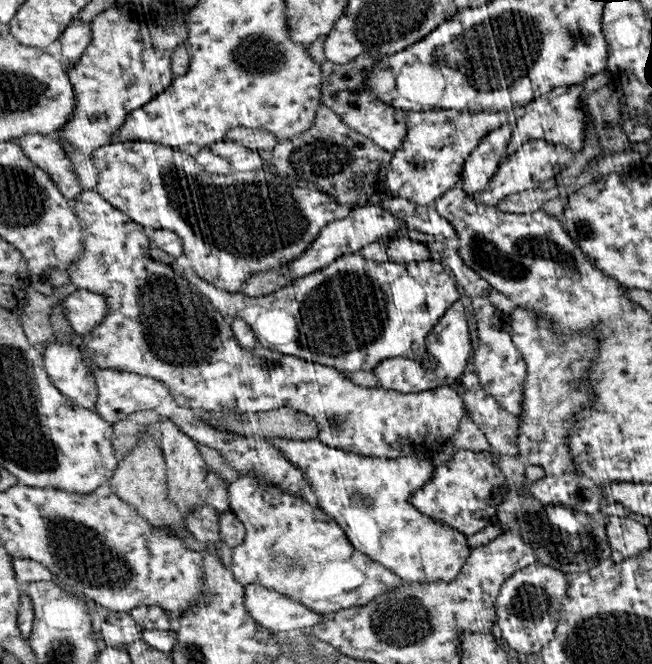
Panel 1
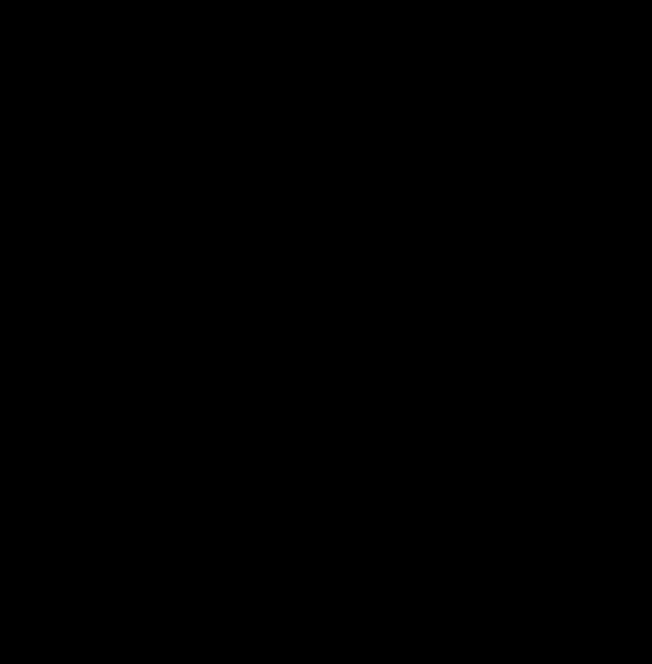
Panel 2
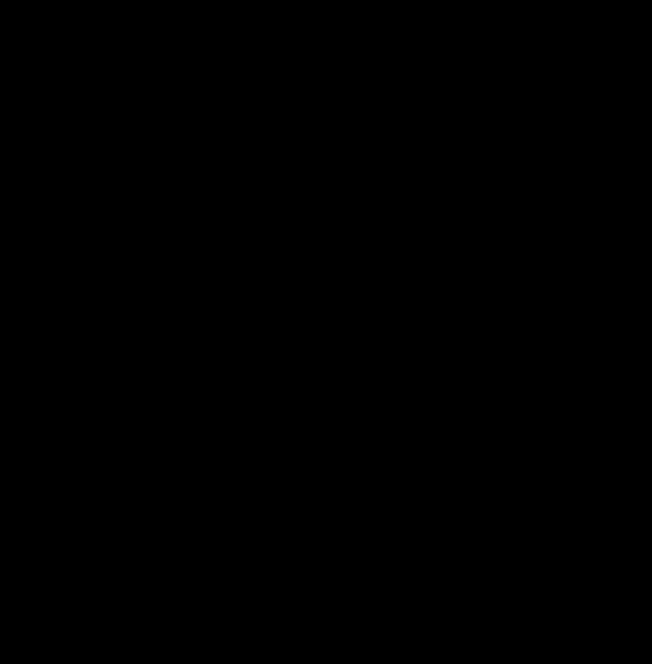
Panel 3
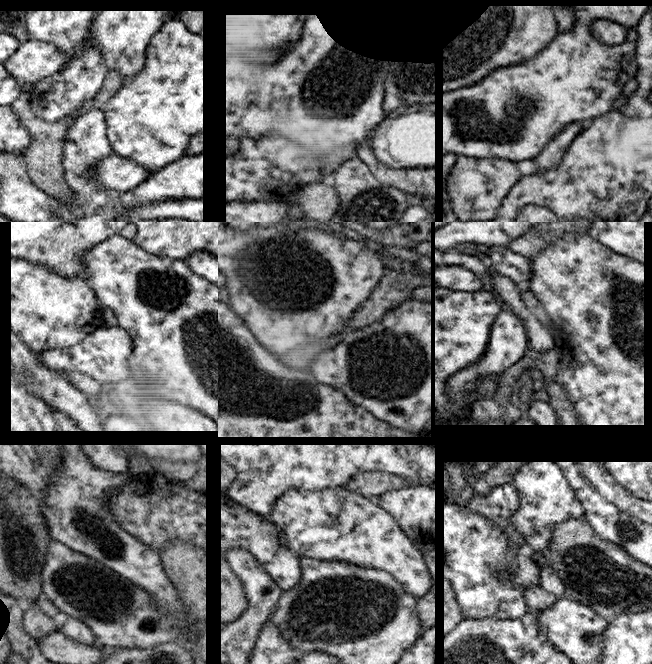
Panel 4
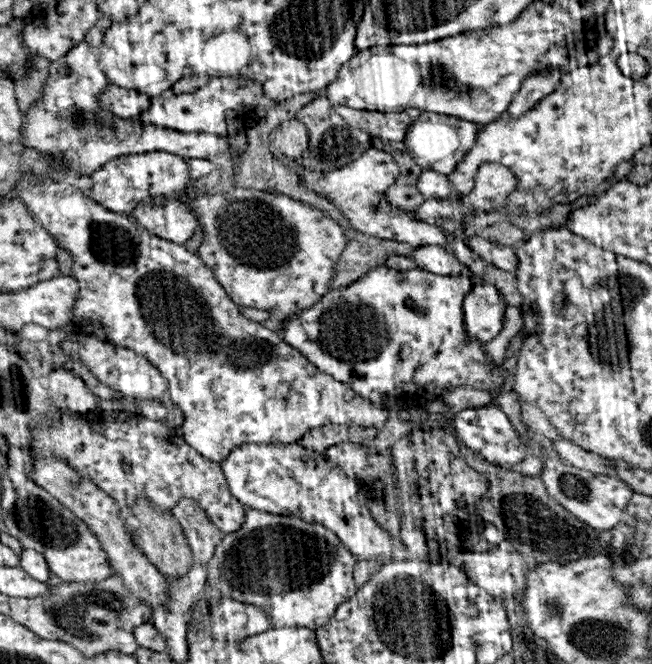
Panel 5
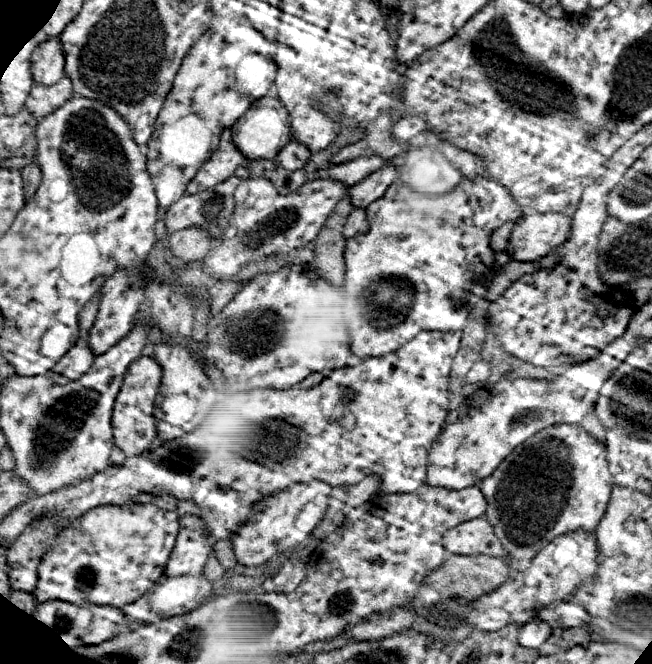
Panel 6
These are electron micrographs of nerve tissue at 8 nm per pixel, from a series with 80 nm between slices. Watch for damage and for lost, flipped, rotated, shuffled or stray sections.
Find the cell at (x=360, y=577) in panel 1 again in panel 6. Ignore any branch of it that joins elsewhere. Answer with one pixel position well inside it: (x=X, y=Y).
(x=560, y=479)

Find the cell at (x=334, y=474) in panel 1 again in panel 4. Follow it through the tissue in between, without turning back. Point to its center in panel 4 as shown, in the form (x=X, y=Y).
(x=469, y=549)

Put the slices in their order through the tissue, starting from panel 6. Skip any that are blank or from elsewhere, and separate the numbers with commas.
6, 5, 4, 1

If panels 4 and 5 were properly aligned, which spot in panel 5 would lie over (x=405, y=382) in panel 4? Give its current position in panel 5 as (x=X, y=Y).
(x=366, y=345)

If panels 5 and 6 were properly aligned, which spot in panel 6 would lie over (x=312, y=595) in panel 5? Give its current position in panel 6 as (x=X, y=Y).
(x=584, y=475)

